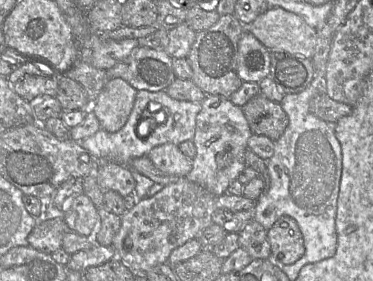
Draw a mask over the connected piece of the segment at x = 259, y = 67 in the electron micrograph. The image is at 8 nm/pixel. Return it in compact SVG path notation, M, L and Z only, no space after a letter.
M245 31L238 42L237 74L243 82L259 83L270 74L270 50Z

